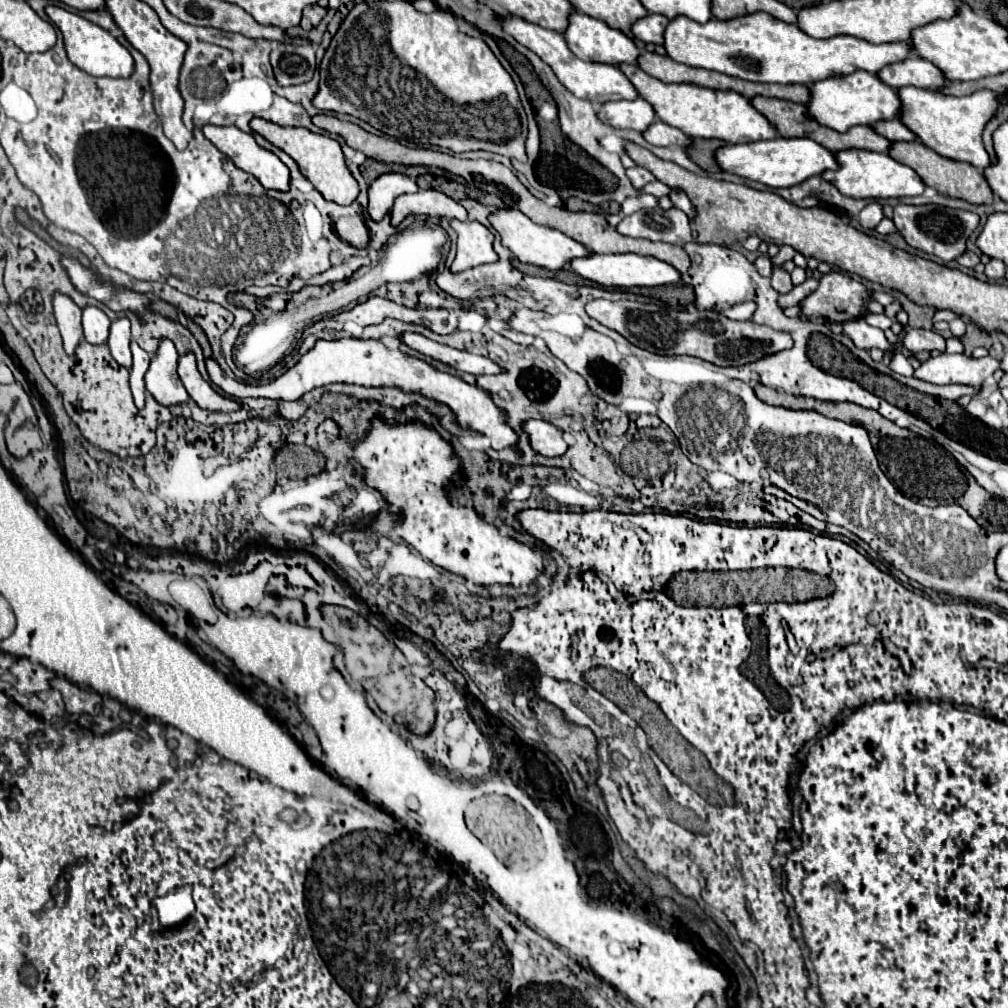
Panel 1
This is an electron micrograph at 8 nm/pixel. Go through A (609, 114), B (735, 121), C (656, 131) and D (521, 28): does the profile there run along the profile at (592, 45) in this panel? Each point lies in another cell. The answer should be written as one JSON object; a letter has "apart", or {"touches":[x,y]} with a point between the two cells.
{"A":"apart","B":{"touches":[627,63]},"C":"apart","D":{"touches":[584,59]}}

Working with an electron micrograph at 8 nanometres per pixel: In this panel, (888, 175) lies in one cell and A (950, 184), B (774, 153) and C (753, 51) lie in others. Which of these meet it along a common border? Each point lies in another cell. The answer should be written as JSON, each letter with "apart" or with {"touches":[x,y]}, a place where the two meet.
{"A":{"touches":[909,167]},"B":{"touches":[833,169]},"C":"apart"}

